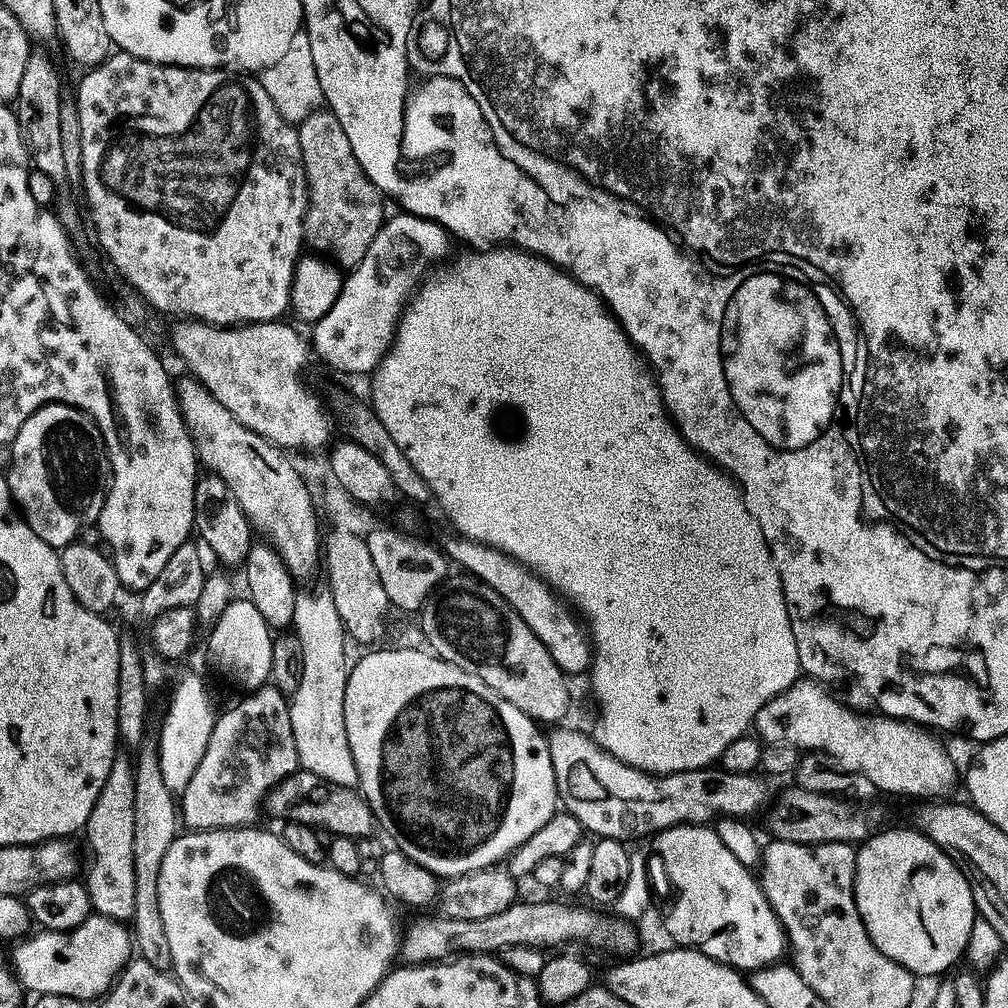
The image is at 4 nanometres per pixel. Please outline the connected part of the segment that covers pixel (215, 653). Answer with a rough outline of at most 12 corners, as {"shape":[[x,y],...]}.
{"shape":[[248,598],[211,629],[212,664],[244,690],[272,679],[274,632]]}

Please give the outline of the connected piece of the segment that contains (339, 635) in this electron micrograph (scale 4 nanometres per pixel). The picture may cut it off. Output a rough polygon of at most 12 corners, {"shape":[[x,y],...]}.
{"shape":[[299,595],[289,705],[301,767],[355,789],[348,635],[332,596]]}

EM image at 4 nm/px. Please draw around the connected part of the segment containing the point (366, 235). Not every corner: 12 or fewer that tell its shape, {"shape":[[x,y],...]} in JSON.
{"shape":[[331,110],[298,126],[304,238],[344,270],[370,254],[386,197]]}

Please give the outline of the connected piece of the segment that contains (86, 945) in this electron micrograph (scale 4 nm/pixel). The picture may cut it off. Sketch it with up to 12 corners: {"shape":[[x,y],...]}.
{"shape":[[121,921],[15,945],[25,993],[91,1002],[134,956]]}

